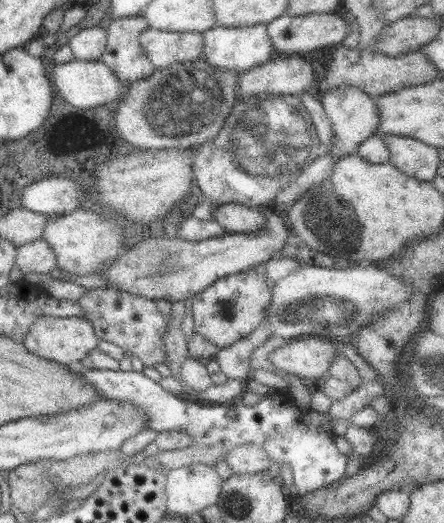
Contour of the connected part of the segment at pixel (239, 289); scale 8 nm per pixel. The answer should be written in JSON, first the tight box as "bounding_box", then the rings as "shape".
{"bounding_box":[189,268,271,349],"shape":[[[252,268],[219,278],[191,297],[189,319],[193,322],[193,332],[221,349],[247,337],[264,320],[271,301],[271,286],[264,275]]]}

